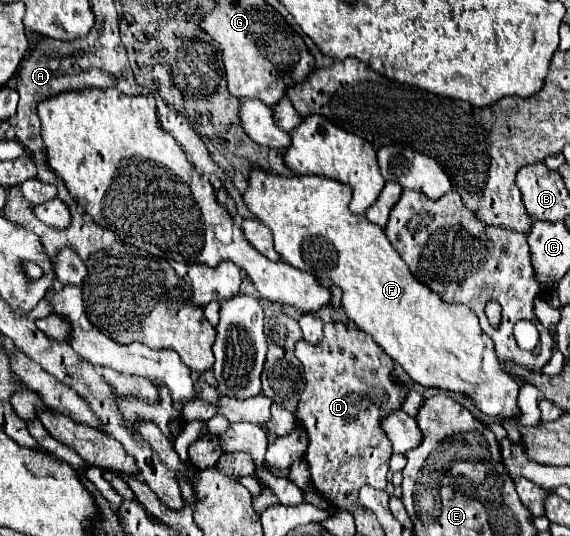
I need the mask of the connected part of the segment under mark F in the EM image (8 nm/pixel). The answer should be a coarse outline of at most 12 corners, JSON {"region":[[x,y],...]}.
{"region":[[252,169],[282,261],[422,387],[518,419],[524,385],[462,303],[320,175]]}

